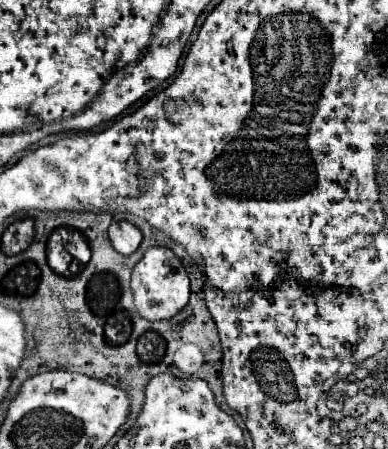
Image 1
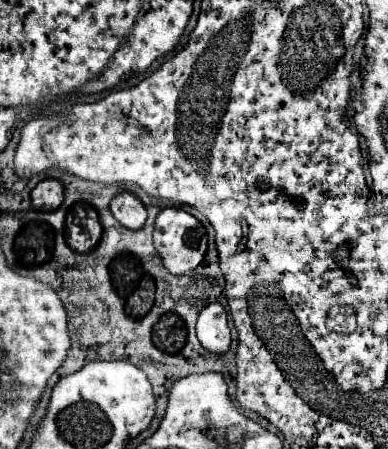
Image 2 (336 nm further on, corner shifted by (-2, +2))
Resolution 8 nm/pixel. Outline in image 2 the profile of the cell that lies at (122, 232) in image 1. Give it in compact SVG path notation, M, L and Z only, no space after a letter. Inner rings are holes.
M120 192L110 202L112 216L130 230L140 230L146 222L146 208L144 204L130 192Z

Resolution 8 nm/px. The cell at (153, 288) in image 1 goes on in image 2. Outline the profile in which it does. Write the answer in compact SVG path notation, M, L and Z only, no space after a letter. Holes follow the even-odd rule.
M164 208L158 218L156 218L156 228L154 228L154 246L160 252L166 270L170 270L172 274L184 274L194 270L208 248L208 236L206 236L206 228L200 224L200 220L196 220L192 214L178 210L178 208Z

